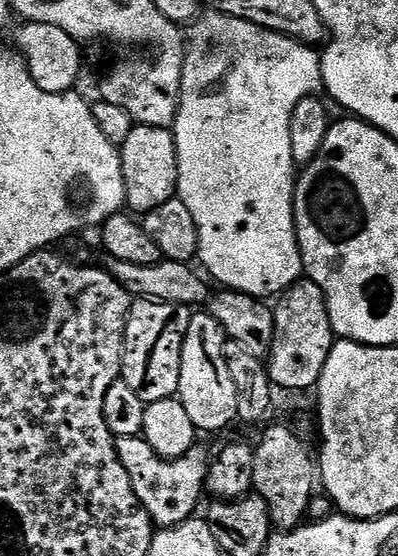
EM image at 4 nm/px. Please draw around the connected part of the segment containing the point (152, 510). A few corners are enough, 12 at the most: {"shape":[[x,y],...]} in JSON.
{"shape":[[120,436],[121,466],[156,529],[196,515],[209,467],[202,446],[176,460]]}

